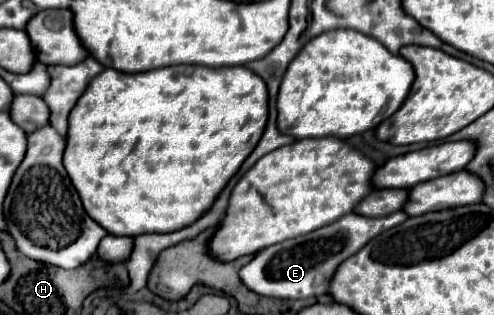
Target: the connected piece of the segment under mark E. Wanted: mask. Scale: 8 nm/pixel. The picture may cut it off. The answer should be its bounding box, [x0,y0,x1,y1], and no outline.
[241,211,407,299]

